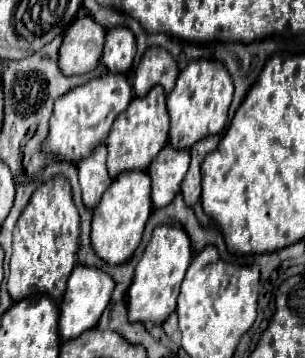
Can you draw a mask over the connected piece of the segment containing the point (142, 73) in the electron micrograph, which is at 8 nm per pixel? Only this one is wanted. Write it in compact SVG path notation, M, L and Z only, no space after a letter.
M150 46L134 72L134 92L136 96L146 96L148 90L156 84L160 84L166 92L170 92L176 84L176 78L178 66L170 56L170 52L158 46Z

